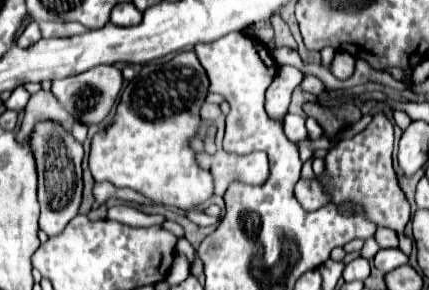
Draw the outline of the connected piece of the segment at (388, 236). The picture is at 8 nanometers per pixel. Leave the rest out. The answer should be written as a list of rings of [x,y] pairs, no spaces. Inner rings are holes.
[[[377,228],[373,236],[379,244],[379,248],[397,248],[397,234],[389,228]]]

